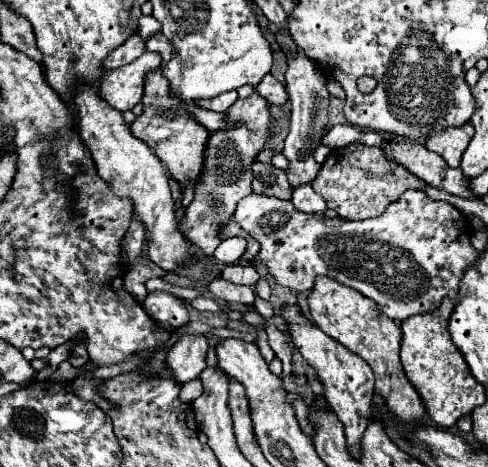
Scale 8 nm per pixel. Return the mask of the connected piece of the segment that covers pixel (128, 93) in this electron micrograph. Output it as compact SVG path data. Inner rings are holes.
M145 52L129 66L107 72L103 78L103 100L119 112L131 110L141 102L147 74L159 70L163 58L159 52Z

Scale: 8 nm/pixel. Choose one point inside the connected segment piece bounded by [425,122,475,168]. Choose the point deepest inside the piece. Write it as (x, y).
(450, 145)

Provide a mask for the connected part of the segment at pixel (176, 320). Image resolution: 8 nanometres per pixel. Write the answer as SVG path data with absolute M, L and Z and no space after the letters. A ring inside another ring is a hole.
M149 292L149 296L143 302L143 308L147 308L149 316L155 316L163 328L181 328L189 322L185 300L179 296L173 296L169 292Z

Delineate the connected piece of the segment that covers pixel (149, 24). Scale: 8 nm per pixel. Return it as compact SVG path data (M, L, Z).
M143 16L143 20L139 22L139 36L143 38L143 40L147 40L147 36L153 36L155 32L159 32L161 30L161 24L153 18L153 16Z

